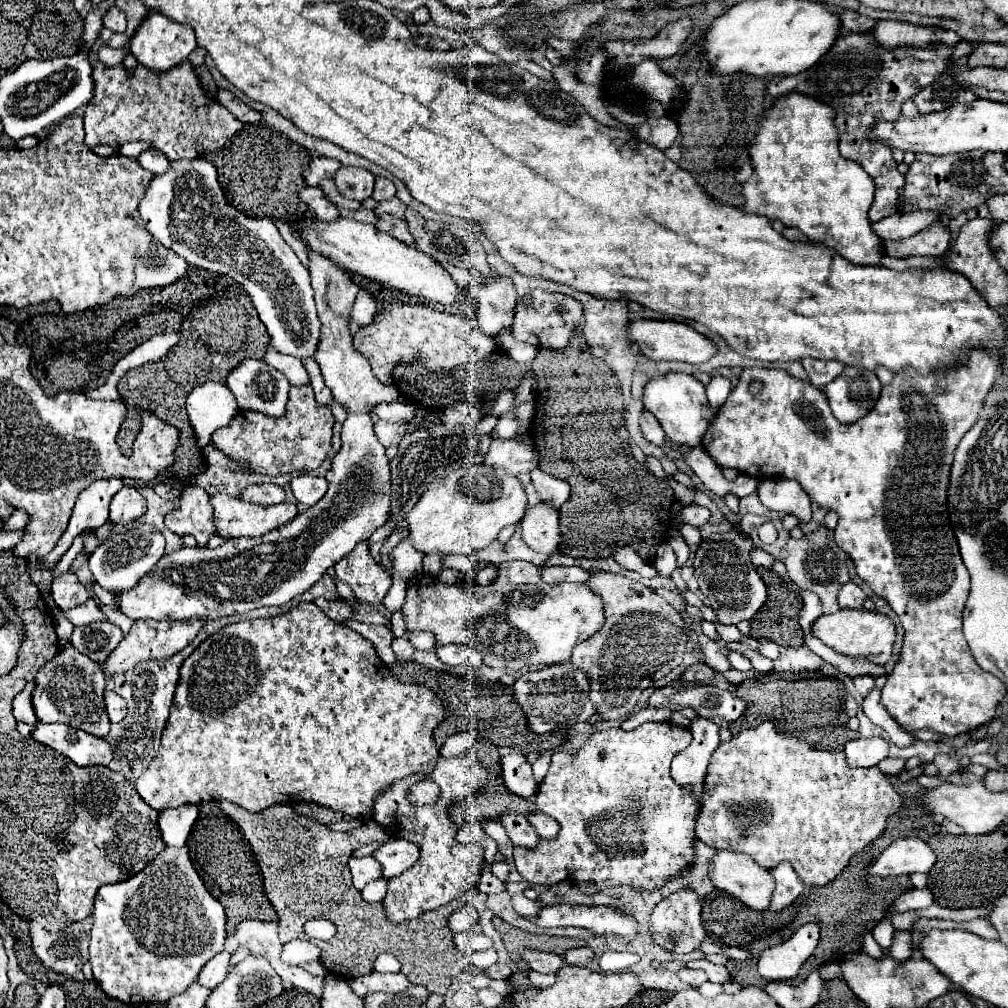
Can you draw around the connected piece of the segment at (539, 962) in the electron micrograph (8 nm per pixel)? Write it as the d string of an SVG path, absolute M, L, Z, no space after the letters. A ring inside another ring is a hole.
M526 949L526 953L522 953L522 959L530 965L532 971L538 971L538 973L556 973L564 965L560 955L542 953L534 949Z

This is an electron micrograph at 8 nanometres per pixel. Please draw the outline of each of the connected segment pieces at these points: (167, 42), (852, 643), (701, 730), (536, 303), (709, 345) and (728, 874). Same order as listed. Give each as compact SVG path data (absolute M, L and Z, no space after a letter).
M158 11L148 13L148 17L144 17L140 29L136 29L134 37L130 39L130 51L136 57L136 61L154 71L168 71L168 69L176 67L192 53L194 47L196 47L194 31L186 23L170 21L170 17L164 17Z
M838 609L832 615L822 615L814 623L812 633L830 649L848 657L870 659L876 665L886 665L886 661L892 655L892 647L896 639L894 621L888 615L882 615L878 611L866 611L866 609Z
M696 717L690 721L690 731L694 735L694 741L690 743L690 747L686 747L686 751L674 757L672 777L680 785L684 785L694 799L700 799L706 767L710 763L712 753L720 745L720 727L712 721Z
M534 289L518 299L512 333L518 341L526 341L536 347L546 345L546 347L562 349L568 343L568 339L578 331L580 319L582 319L582 305L572 295Z
M640 319L628 325L628 335L630 339L640 347L640 351L648 359L672 359L672 361L684 361L684 363L706 363L718 353L718 345L706 339L702 333L692 329L686 323L676 323L676 321L650 321L650 319Z
M716 851L716 857L710 863L710 875L716 889L734 895L750 909L766 911L770 907L774 877L770 877L770 871L760 867L748 855Z

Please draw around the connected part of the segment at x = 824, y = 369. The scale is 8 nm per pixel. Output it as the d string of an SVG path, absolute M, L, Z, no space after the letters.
M802 359L802 365L810 377L810 383L818 389L824 389L844 369L840 361L822 361L822 359Z

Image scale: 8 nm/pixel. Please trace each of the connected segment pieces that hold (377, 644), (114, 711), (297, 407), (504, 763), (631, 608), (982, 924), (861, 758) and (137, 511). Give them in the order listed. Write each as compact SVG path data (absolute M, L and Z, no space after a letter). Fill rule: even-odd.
M356 620L344 621L341 625L354 629L362 637L368 639L384 665L396 663L396 657L394 657L394 653L390 649L390 643L392 643L392 631L390 631L390 627L386 627L385 625L367 625Z
M106 691L104 701L106 701L106 713L108 713L112 723L118 723L118 721L122 721L126 717L126 701L118 693Z
M310 385L290 387L290 399L288 399L286 409L288 409L286 415L280 419L272 419L272 417L266 417L262 413L254 413L254 411L238 411L238 415L230 421L228 427L222 427L212 435L212 444L216 449L220 449L226 457L230 457L232 461L246 463L250 473L284 475L284 473L292 473L292 471L314 471L326 459L328 447L332 445L334 415L326 405L316 403L314 391Z
M522 753L504 755L500 759L500 767L502 767L504 787L510 793L516 793L518 797L524 797L524 799L530 799L532 795L536 795L538 783L534 781L532 767Z
M592 569L590 573L592 575L590 575L588 585L594 593L598 593L602 597L606 623L592 639L580 643L572 651L572 661L574 661L574 665L578 665L578 669L582 669L590 677L590 685L592 685L590 699L596 701L598 715L602 719L624 719L632 713L632 709L644 689L654 687L660 679L664 679L670 671L674 671L682 663L684 647L688 641L686 625L684 625L682 615L664 597L660 597L652 589L644 587L642 583L638 583L630 577L624 577L624 575L610 573L610 571Z
M972 919L972 921L966 921L962 923L962 929L978 935L978 937L984 937L984 939L998 939L998 931L990 925L988 919Z
M882 737L848 741L844 753L848 757L848 763L854 767L876 767L882 759L888 757L888 741Z
M124 485L112 499L110 505L110 523L128 525L140 519L146 513L146 499L138 493L138 489Z

